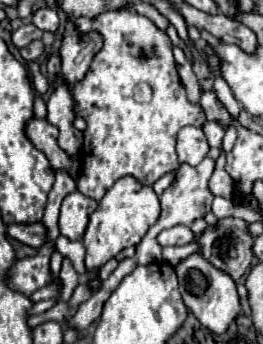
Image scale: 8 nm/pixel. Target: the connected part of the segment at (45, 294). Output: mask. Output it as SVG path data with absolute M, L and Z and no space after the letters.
M54 282L54 284L44 286L42 290L36 290L36 292L30 296L30 300L32 300L32 302L40 302L40 300L58 298L58 292L60 292L60 284L58 284L58 282Z

